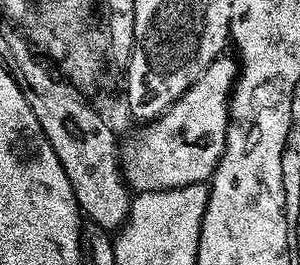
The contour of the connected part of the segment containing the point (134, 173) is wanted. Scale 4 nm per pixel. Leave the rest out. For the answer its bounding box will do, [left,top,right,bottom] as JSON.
[120,56,239,194]

